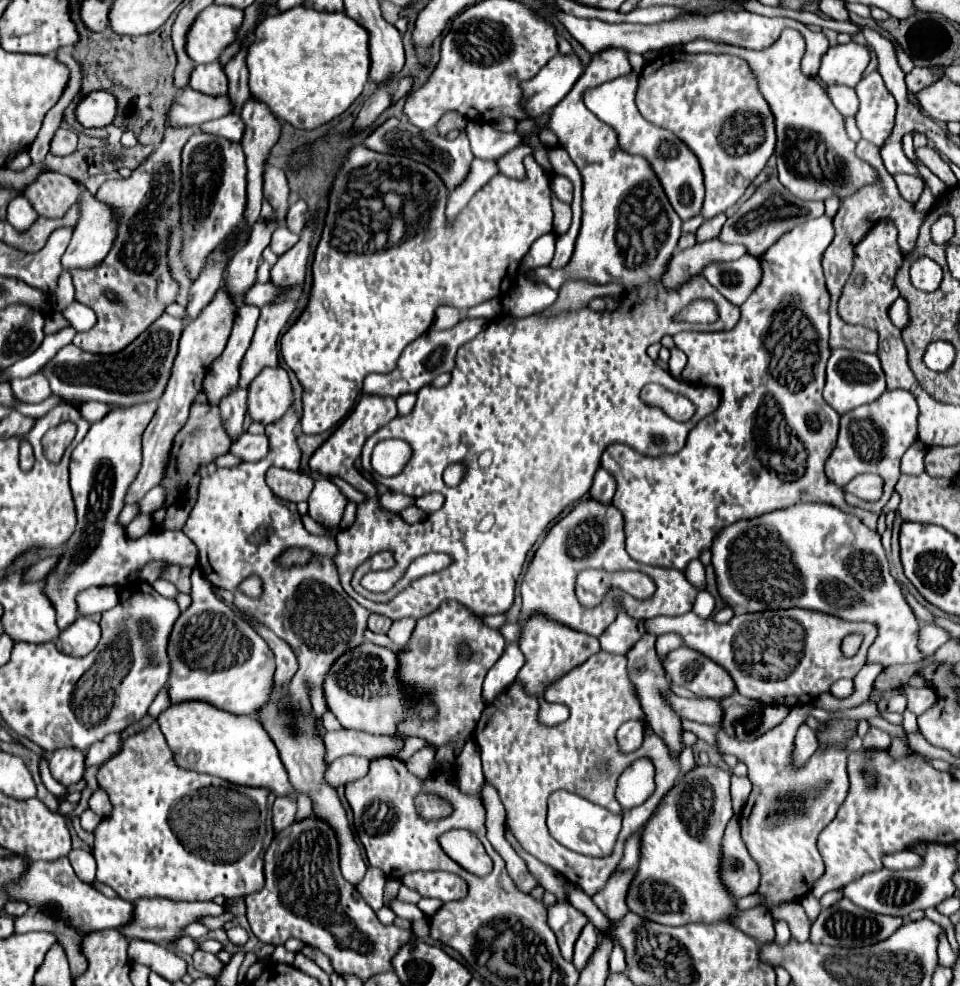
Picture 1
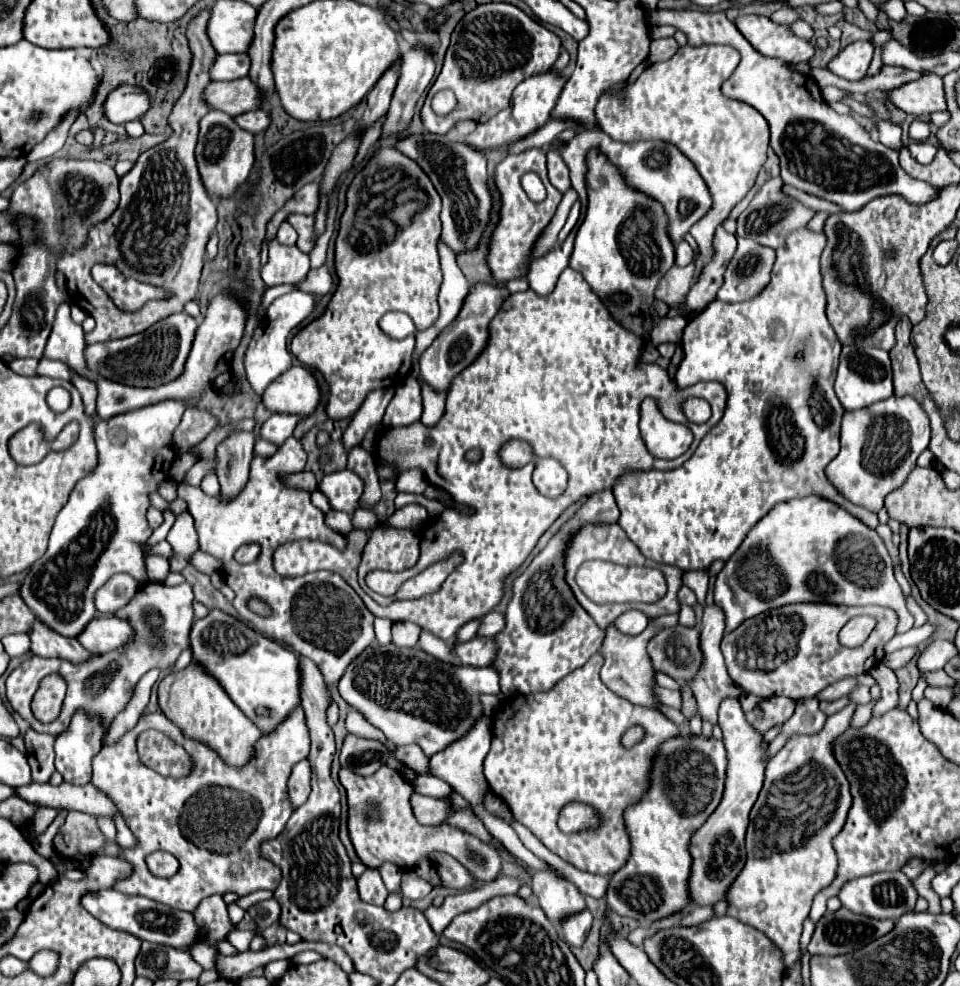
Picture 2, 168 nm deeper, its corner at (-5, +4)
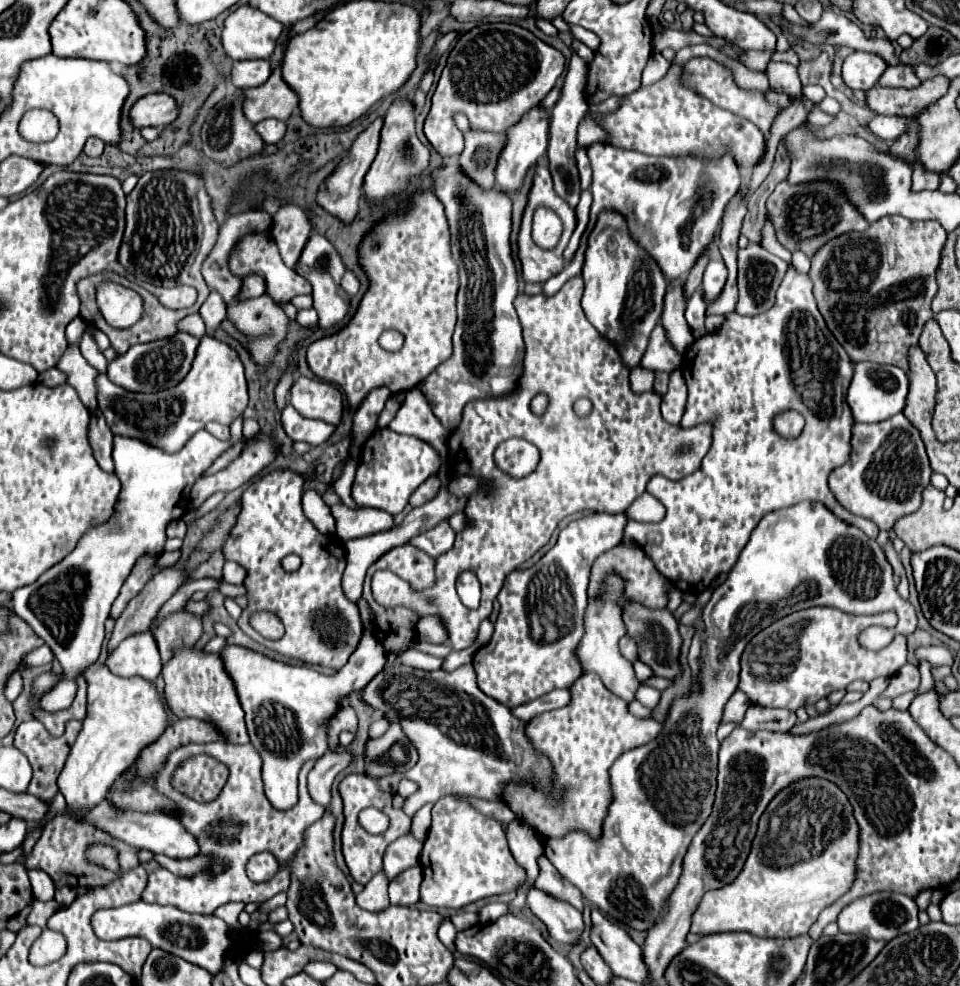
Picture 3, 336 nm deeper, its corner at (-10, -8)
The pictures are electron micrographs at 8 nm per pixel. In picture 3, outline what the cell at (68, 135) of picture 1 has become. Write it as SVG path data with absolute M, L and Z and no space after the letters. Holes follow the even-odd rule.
M88 138L88 140L86 140L86 144L84 144L84 154L86 154L86 156L98 158L102 152L104 152L102 140L98 140L98 138Z

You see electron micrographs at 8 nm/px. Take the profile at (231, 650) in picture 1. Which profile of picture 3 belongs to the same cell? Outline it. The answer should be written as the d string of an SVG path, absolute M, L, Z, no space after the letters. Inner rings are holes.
M374 634L366 636L372 638L364 638L358 644L356 654L352 654L344 668L332 676L306 666L282 664L242 646L226 646L222 650L226 670L236 682L236 690L246 712L250 744L262 758L264 792L274 808L288 810L298 802L296 780L302 764L306 760L318 760L328 752L328 728L320 726L342 708L348 692L362 690L382 670L386 662L382 644Z

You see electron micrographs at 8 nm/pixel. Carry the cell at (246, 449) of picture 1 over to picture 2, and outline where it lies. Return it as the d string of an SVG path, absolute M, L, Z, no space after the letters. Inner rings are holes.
M273 414L269 420L265 420L261 424L261 440L267 440L275 446L281 446L293 434L297 420L299 420L299 416Z

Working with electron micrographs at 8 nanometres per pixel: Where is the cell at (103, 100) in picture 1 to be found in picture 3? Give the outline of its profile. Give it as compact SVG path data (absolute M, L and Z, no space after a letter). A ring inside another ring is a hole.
M156 92L140 98L130 110L130 118L138 128L146 128L146 126L164 128L172 124L176 116L178 116L178 104L170 94L164 92Z

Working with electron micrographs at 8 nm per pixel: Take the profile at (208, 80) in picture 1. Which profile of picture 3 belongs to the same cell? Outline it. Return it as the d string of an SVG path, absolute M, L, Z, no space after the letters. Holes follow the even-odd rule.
M242 60L242 62L234 62L232 68L232 84L236 88L252 88L252 86L260 86L268 80L268 76L272 74L270 68L270 60Z

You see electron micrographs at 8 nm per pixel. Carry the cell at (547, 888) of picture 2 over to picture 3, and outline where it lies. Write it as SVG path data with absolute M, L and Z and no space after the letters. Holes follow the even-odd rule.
M546 856L538 858L538 868L540 868L540 874L536 878L538 888L542 888L544 892L550 892L552 896L558 896L560 900L574 904L574 908L578 908L578 910L584 908L582 892L574 884L570 884L566 878L562 878Z

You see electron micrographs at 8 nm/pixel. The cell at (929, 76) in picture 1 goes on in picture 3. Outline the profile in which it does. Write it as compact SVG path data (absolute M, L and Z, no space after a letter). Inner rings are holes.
M888 66L880 76L878 84L890 86L890 88L916 88L920 80L916 78L914 68L910 66Z

